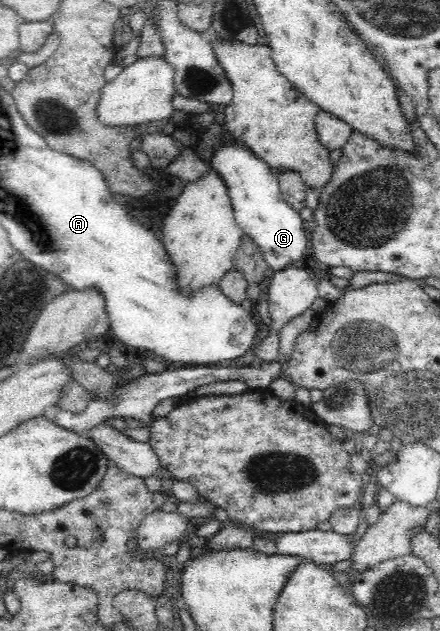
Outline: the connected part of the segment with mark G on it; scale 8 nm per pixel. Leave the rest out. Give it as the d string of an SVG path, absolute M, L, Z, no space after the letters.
M226 139L223 144L214 145L214 153L207 164L224 180L238 228L261 250L273 272L305 260L306 222L284 200L280 182L266 162L248 146L238 146Z

